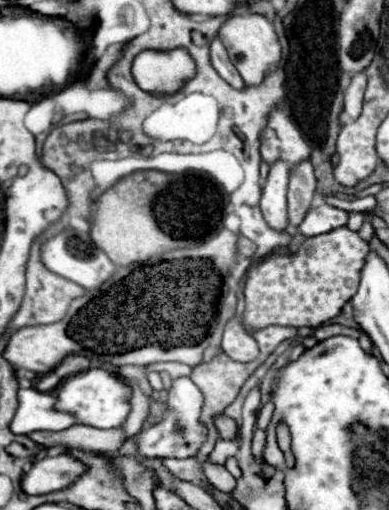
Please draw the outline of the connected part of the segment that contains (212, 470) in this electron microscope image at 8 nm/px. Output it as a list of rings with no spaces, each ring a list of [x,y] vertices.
[[[196,455],[200,461],[204,461],[204,475],[208,479],[208,483],[222,491],[222,493],[232,493],[232,489],[236,489],[236,479],[226,471],[226,467],[222,465],[214,465],[214,463],[208,463],[204,455]]]

